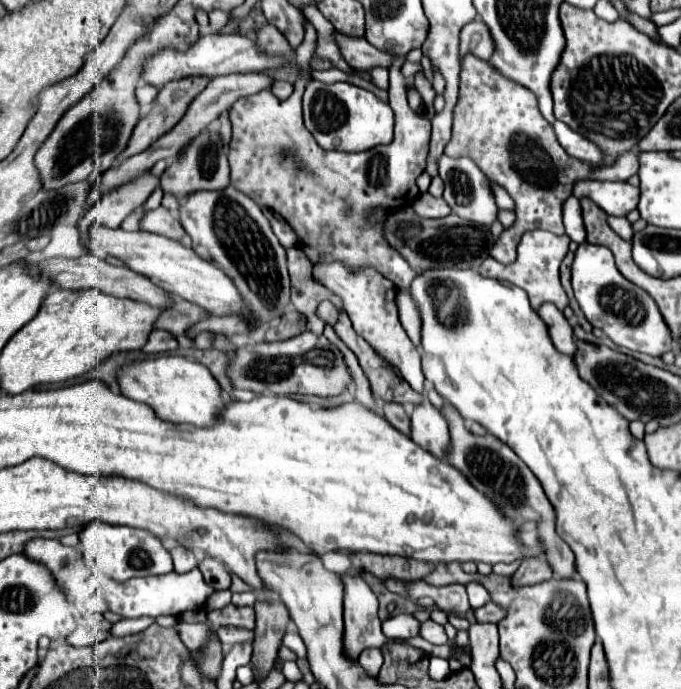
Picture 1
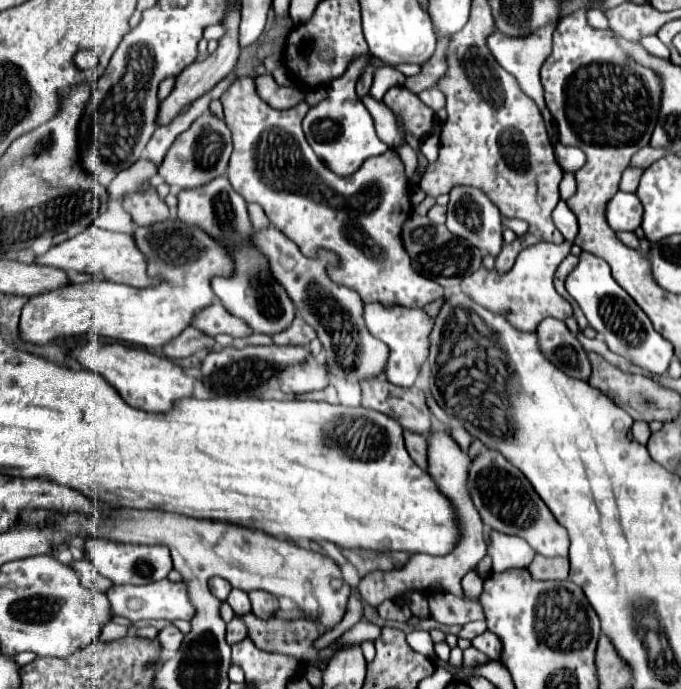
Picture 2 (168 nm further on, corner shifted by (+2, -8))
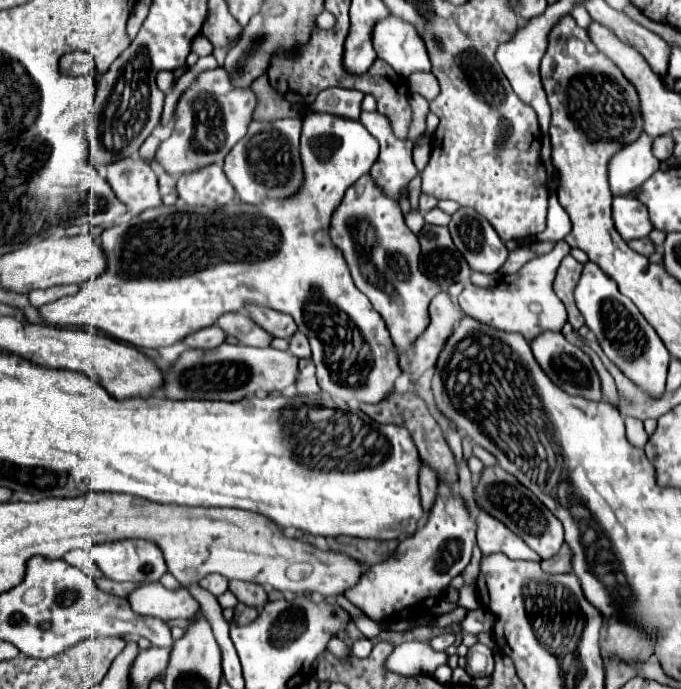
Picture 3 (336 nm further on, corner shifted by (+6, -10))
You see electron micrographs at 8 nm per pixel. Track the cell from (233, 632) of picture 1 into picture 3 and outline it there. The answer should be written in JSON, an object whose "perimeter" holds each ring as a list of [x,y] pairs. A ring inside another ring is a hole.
{"perimeter":[[[238,602],[238,606],[236,606],[236,612],[234,612],[234,620],[238,622],[238,624],[248,624],[248,622],[252,622],[254,618],[258,616],[258,608],[252,608],[252,606],[244,606],[242,602]]]}

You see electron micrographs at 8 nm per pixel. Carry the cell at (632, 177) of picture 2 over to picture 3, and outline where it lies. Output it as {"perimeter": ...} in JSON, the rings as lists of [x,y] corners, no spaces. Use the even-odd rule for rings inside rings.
{"perimeter":[[[640,134],[636,142],[618,150],[614,158],[610,158],[608,166],[608,182],[614,196],[630,194],[636,186],[644,184],[650,174],[658,170],[660,162],[652,154],[652,138],[648,134]]]}

